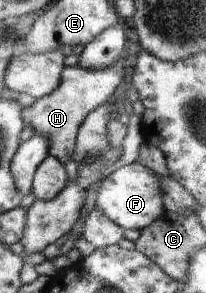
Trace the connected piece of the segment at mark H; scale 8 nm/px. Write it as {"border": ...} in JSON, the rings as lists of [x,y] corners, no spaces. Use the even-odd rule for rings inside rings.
{"border":[[[122,58],[114,65],[104,69],[84,69],[79,65],[65,67],[61,73],[59,86],[35,100],[22,112],[24,124],[31,126],[33,132],[48,140],[48,154],[55,157],[61,164],[72,159],[76,136],[85,117],[95,108],[107,103],[124,74]]]}

